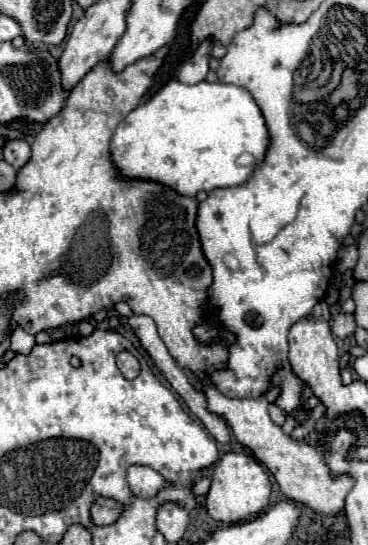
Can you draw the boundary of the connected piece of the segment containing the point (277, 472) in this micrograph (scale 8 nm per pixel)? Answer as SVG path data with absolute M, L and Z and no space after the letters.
M204 385L202 393L206 395L206 409L214 415L218 415L234 433L234 439L252 451L252 455L272 473L276 483L280 485L282 493L302 505L308 505L310 509L324 513L324 515L336 515L344 509L344 497L348 495L348 489L352 487L350 477L332 477L328 467L324 465L324 451L316 445L308 445L304 441L292 441L288 435L284 435L282 427L274 425L268 415L268 402L271 398L278 397L279 389L270 389L262 399L230 399L224 397L214 385Z

